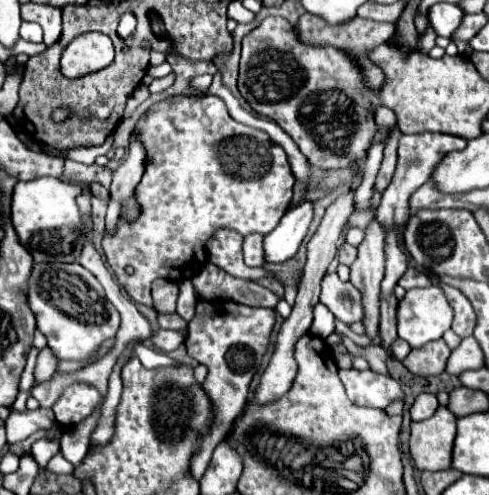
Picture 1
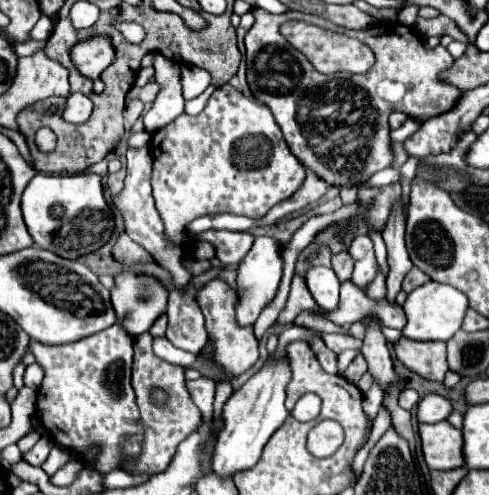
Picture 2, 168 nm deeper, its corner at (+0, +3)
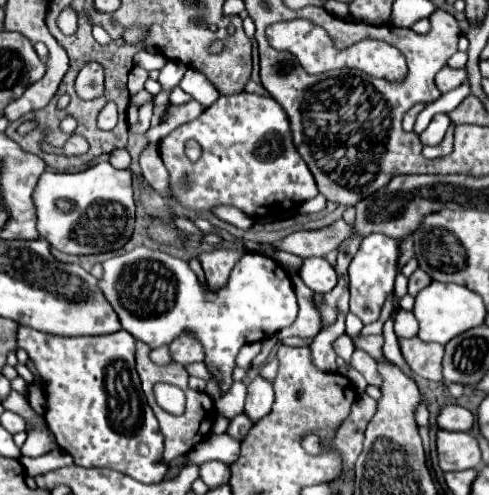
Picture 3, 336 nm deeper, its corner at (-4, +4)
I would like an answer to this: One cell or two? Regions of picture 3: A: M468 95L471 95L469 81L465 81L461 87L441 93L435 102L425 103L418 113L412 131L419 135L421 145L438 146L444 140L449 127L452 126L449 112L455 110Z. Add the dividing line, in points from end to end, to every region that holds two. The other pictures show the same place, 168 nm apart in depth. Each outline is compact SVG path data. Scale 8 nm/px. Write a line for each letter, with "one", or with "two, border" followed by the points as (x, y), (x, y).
A: two, border (448, 113), (437, 113), (419, 135)

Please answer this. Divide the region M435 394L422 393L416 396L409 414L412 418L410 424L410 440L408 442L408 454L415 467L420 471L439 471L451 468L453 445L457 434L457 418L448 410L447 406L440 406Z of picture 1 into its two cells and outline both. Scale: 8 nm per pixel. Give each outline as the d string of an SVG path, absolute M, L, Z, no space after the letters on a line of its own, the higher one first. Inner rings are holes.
M422 393L416 396L409 411L411 420L419 422L430 418L434 412L437 412L438 402L436 395L432 393Z
M438 406L427 420L412 421L408 454L420 471L451 468L453 445L457 434L457 418L447 406Z

